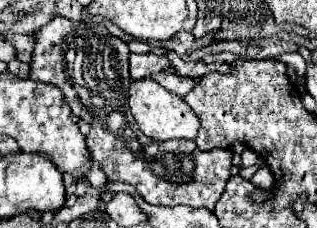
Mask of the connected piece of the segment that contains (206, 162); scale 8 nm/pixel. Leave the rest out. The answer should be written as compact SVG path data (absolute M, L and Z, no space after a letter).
M54 17L34 37L36 47L30 79L54 83L64 93L72 113L92 127L88 147L94 161L104 169L108 183L122 181L136 187L150 205L214 209L230 177L232 151L214 149L204 153L190 139L156 143L142 135L128 111L130 79L124 79L124 75L128 75L128 71L124 71L124 47L128 45L122 39L110 35L102 23L74 23L62 17Z

